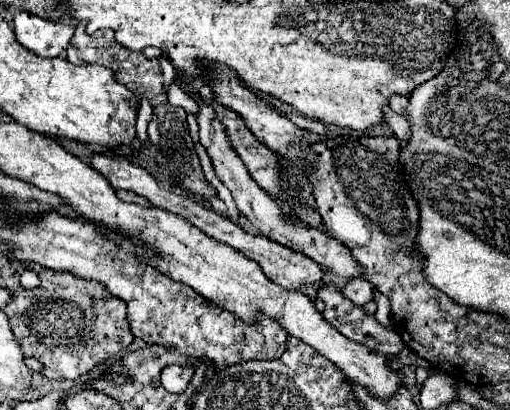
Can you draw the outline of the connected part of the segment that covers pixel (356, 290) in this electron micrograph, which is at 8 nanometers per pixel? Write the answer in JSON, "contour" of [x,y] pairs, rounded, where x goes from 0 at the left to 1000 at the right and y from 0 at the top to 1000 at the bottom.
{"contour":[[[686,680],[682,695],[671,705],[675,724],[682,724],[690,739],[698,744],[718,744],[725,729],[729,729],[729,715],[733,715],[733,700],[714,685],[714,680]]]}

